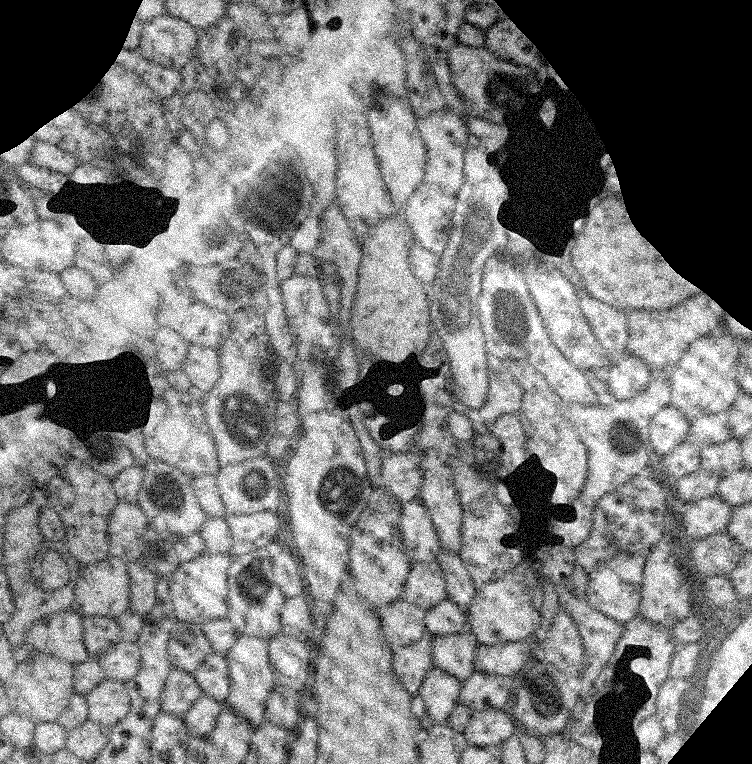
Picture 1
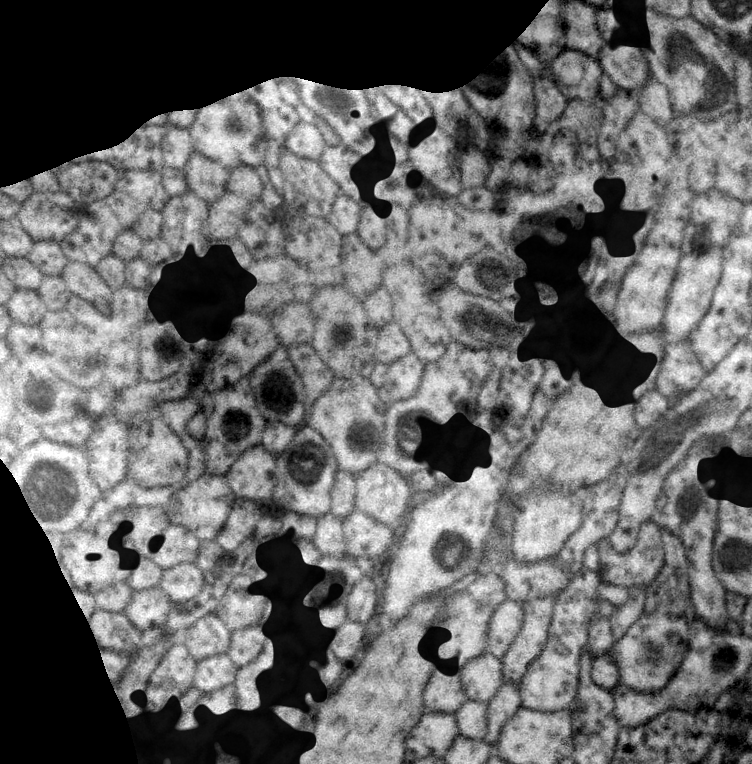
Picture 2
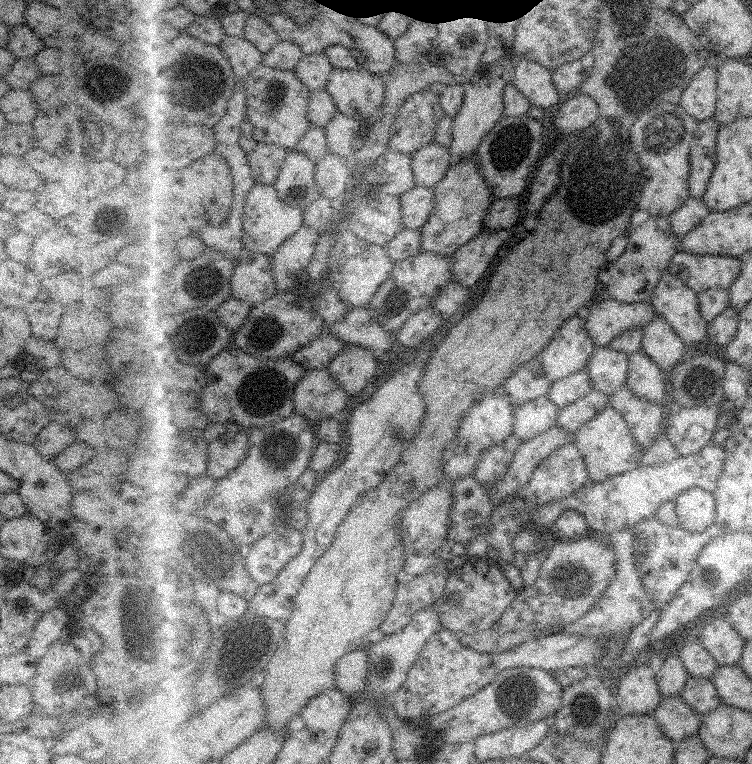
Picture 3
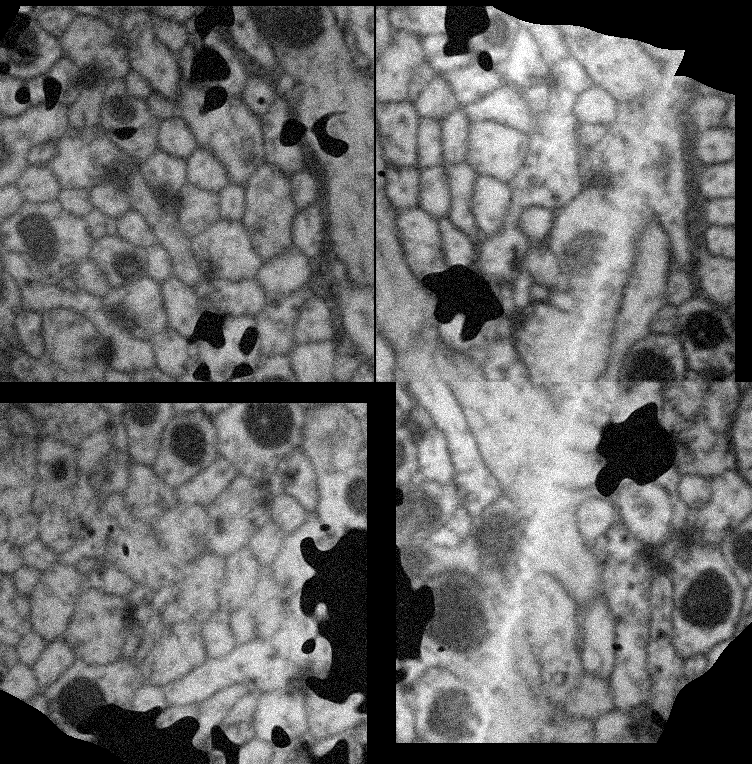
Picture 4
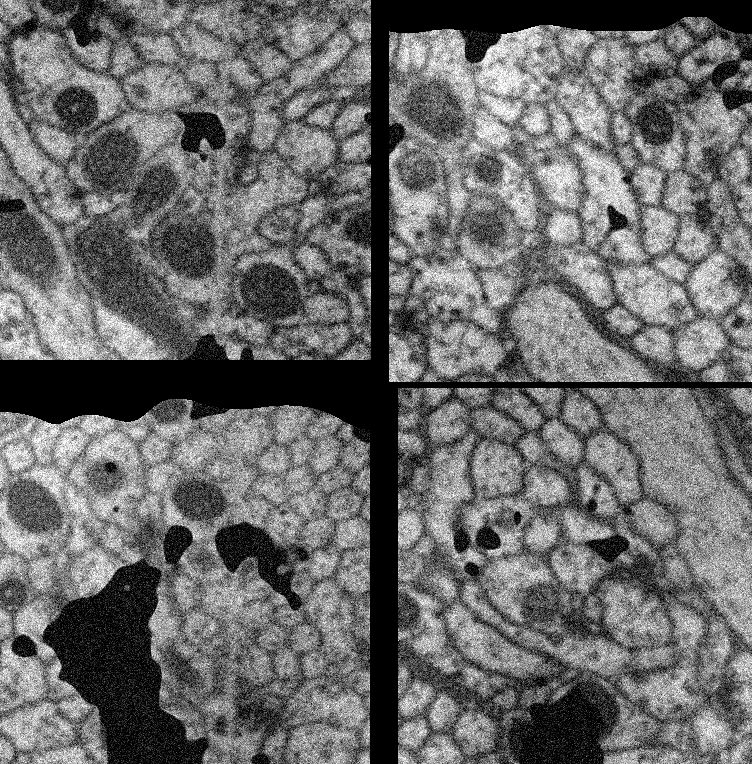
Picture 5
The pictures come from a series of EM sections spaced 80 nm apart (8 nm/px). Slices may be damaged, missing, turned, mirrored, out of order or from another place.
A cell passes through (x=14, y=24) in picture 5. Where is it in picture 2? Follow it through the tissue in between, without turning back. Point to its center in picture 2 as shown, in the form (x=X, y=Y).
(x=382, y=493)

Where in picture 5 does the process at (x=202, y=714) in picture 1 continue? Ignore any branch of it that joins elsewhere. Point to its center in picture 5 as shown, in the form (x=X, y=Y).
(x=648, y=182)

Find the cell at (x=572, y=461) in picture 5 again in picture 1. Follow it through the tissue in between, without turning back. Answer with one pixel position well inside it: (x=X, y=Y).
(x=427, y=587)

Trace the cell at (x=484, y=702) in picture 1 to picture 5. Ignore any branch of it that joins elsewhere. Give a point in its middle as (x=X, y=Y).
(x=449, y=423)

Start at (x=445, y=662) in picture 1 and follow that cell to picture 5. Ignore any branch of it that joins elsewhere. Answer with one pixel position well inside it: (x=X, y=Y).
(x=472, y=392)

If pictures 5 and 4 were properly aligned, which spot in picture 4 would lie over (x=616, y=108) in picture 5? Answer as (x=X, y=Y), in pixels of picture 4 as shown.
(x=126, y=68)

